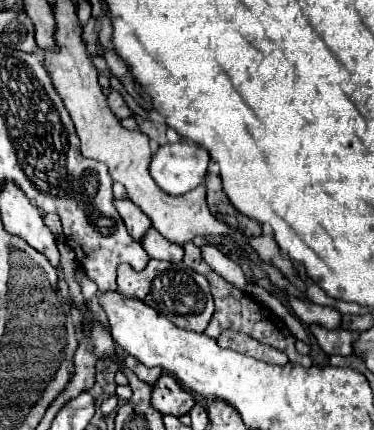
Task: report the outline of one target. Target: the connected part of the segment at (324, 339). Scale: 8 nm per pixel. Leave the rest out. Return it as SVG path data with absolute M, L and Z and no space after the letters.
M311 325L311 331L319 343L319 347L327 355L351 355L353 353L353 333L347 329L337 329L337 331L327 331L321 329L319 325Z

